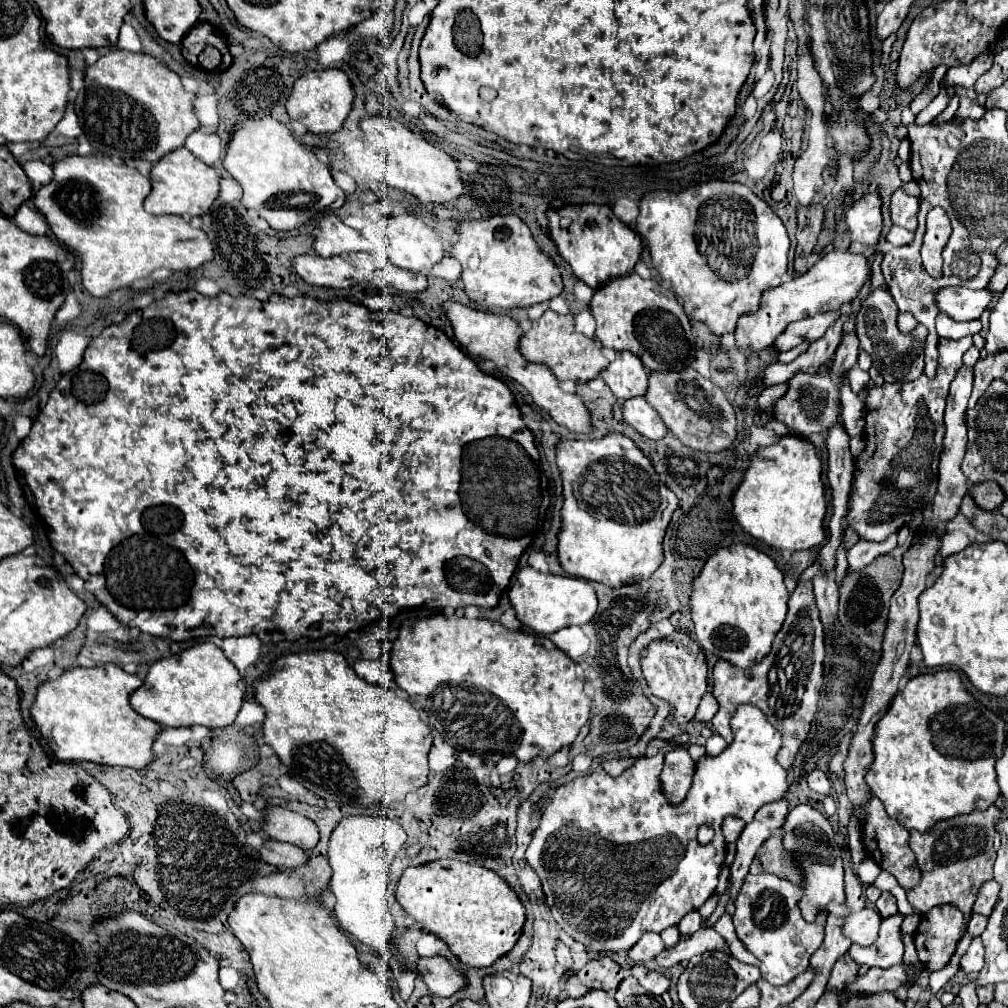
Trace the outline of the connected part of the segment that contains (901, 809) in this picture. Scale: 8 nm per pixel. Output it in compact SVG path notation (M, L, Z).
M938 670L936 674L918 674L914 678L908 680L908 684L904 686L904 690L900 690L894 698L892 698L892 706L886 710L886 714L880 718L880 722L876 722L876 738L872 738L872 750L874 750L874 760L872 766L868 766L866 772L866 784L872 790L872 794L876 798L882 800L888 816L896 818L896 822L900 822L906 830L928 830L930 826L934 826L938 822L938 818L952 818L958 814L968 814L972 810L986 810L990 804L996 802L996 798L1000 796L1000 788L996 782L996 770L994 764L996 760L1002 756L1004 744L1006 742L1006 732L1004 732L1004 722L992 714L988 708L984 708L978 700L974 700L966 690L964 684L958 676L956 670Z

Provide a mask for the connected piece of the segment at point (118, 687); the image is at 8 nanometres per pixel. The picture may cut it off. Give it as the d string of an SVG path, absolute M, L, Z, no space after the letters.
M116 664L94 668L68 668L56 680L38 686L30 708L32 720L62 762L98 762L106 766L144 768L152 760L152 742L160 732L160 724L132 710L128 698L142 680L124 672Z

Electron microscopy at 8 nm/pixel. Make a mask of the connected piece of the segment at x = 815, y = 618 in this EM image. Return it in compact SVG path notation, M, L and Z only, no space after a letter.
M802 580L798 582L794 594L788 600L788 616L784 620L784 626L780 634L776 634L770 654L764 656L762 662L752 666L748 674L744 674L744 670L736 670L736 666L730 666L730 662L724 660L718 660L716 666L712 668L714 678L712 694L720 704L718 714L712 718L714 730L730 744L732 742L730 720L736 708L740 704L758 706L768 718L768 722L782 734L782 748L776 760L780 762L780 766L788 770L794 762L794 756L798 754L800 744L806 740L818 710L818 696L822 690L822 660L824 660L824 636L820 612L812 590L812 580Z

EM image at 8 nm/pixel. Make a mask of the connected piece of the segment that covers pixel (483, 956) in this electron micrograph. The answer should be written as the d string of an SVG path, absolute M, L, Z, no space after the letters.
M448 858L406 868L398 880L396 900L408 916L412 916L418 924L424 924L426 932L432 932L436 938L440 938L462 964L476 968L490 966L494 964L496 958L510 952L516 940L520 938L526 920L524 906L520 904L518 896L508 888L508 884L496 872L476 864L464 864Z

